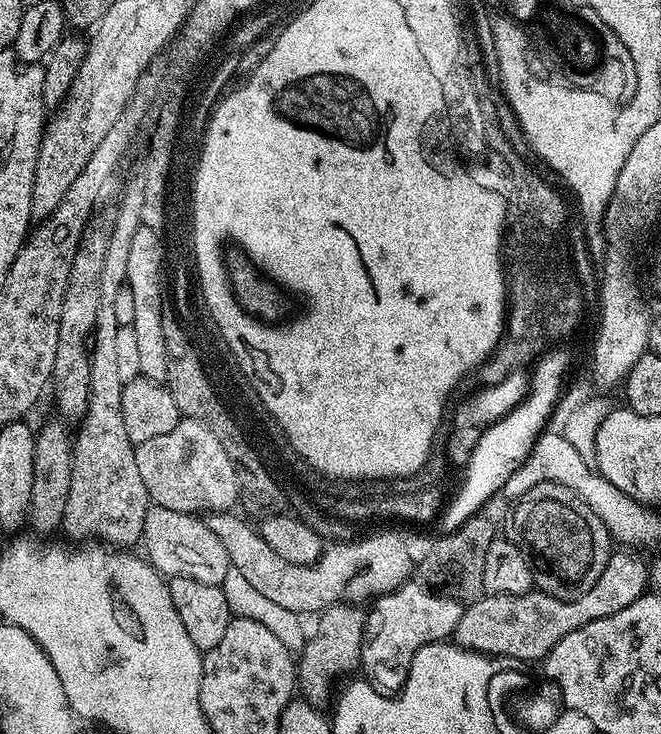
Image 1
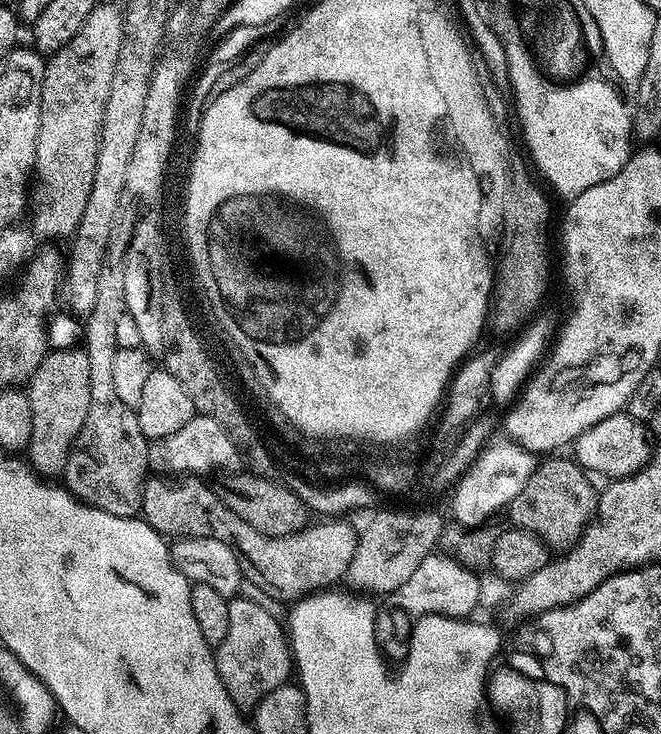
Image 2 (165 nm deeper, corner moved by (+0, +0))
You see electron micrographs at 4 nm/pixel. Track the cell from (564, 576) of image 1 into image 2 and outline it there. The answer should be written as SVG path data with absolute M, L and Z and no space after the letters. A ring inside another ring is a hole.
M544 458L537 463L535 470L526 478L526 486L514 498L514 502L508 505L507 515L512 515L511 523L523 532L534 532L536 537L543 540L552 550L569 550L576 547L580 536L588 529L588 523L594 519L596 514L596 502L598 499L597 489L592 489L589 473L576 463L575 459L552 460L556 458Z

